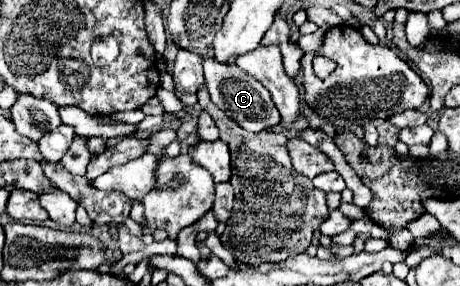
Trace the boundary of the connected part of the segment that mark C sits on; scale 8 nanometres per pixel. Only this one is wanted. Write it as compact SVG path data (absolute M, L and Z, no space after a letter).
M203 57L203 67L205 67L205 83L209 89L211 101L219 109L223 109L233 121L237 121L243 129L257 133L257 131L263 131L281 121L281 115L275 109L275 103L271 101L269 91L255 77L247 75L237 65L219 63L215 57Z

